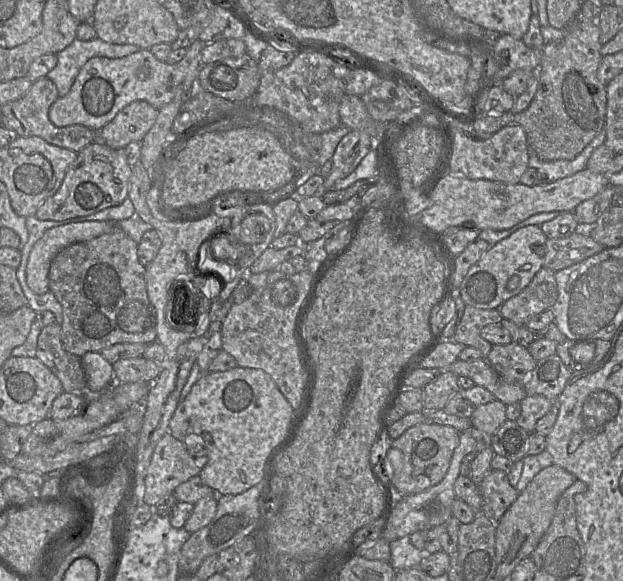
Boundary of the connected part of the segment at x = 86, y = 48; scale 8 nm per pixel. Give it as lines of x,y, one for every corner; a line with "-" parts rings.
95,37
88,41
75,38
61,52
57,53
57,65
47,74
56,86
59,97
68,94
76,76
85,63
93,57
122,58
140,48
132,44
109,44

